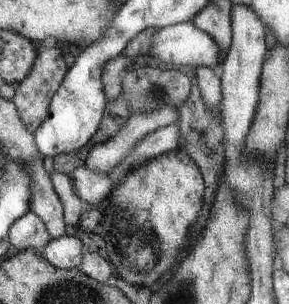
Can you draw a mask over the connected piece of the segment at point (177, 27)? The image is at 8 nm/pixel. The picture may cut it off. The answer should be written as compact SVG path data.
M192 21L158 28L152 35L149 55L164 65L207 66L215 70L226 58L218 43Z

